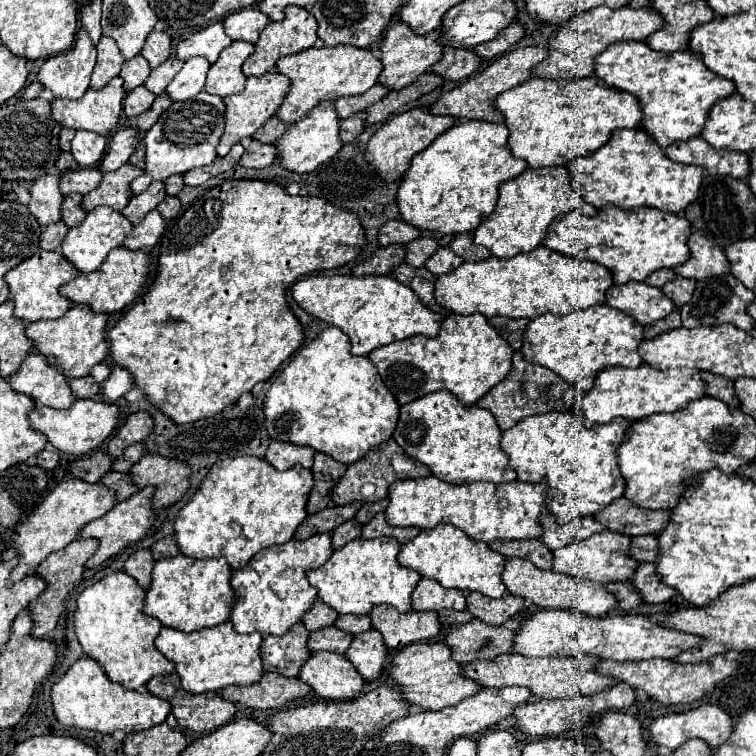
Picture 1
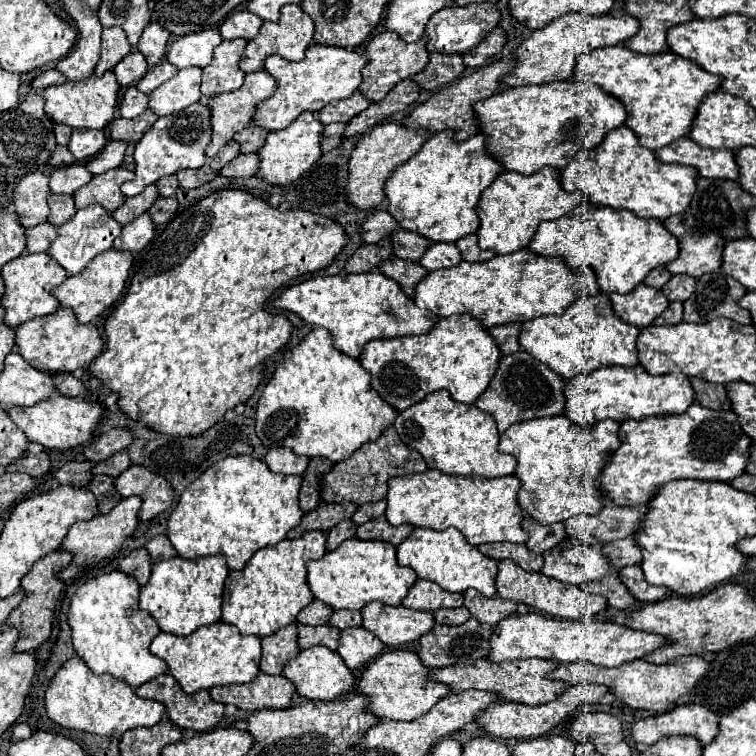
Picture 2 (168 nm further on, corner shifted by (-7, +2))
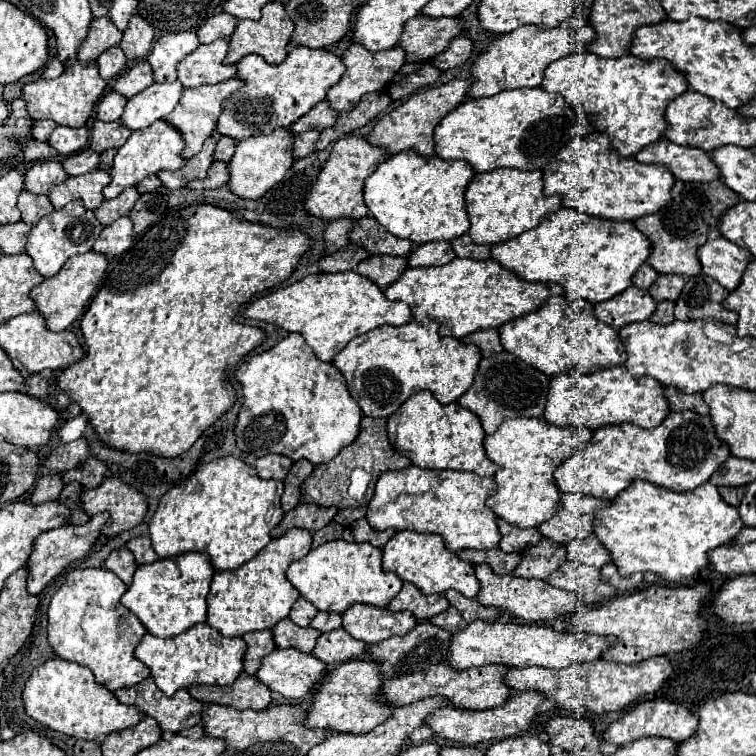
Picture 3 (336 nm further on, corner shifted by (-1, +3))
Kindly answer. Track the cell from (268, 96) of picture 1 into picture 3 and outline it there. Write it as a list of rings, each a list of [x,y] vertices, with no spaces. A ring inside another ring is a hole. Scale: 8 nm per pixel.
[[[230,78],[226,82],[220,82],[220,84],[206,84],[206,86],[198,86],[198,88],[184,88],[178,106],[166,118],[166,122],[170,122],[170,126],[174,126],[182,134],[184,142],[186,142],[186,146],[182,150],[182,158],[184,160],[188,160],[188,158],[192,158],[194,154],[200,152],[204,140],[208,136],[212,136],[212,132],[216,128],[216,120],[218,120],[218,114],[222,110],[222,102],[232,92],[236,92],[238,88],[242,88],[242,82],[236,80],[236,78]]]

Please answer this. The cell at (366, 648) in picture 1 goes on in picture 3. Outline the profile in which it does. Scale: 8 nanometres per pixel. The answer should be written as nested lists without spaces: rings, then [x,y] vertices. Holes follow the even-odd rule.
[[[344,628],[320,634],[312,654],[322,660],[328,666],[336,666],[342,664],[346,660],[356,660],[356,658],[364,658],[366,654],[366,644],[352,638]]]

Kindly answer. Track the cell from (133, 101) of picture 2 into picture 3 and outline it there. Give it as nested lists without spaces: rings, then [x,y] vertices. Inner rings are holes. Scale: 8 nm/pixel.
[[[106,92],[96,106],[96,118],[102,122],[116,122],[126,106],[126,98],[116,92]]]

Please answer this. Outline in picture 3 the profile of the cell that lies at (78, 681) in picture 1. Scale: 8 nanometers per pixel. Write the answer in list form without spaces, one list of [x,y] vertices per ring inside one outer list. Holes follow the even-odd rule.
[[[52,658],[36,666],[24,684],[24,710],[30,718],[50,730],[62,732],[80,740],[100,740],[112,732],[126,730],[142,718],[134,706],[120,704],[116,696],[94,680],[94,674],[80,664]]]

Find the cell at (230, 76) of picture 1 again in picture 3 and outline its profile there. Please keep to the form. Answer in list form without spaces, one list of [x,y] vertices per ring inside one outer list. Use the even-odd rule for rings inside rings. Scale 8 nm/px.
[[[218,40],[198,46],[194,54],[188,54],[178,64],[178,80],[186,88],[202,84],[218,84],[236,76],[236,66],[226,66],[222,60],[228,52],[228,42]]]

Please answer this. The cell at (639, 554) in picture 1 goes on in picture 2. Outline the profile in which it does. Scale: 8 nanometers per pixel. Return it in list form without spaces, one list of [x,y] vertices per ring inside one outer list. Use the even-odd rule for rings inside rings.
[[[632,537],[606,543],[604,553],[616,567],[628,567],[640,563],[640,547],[636,547],[636,541],[632,541]]]

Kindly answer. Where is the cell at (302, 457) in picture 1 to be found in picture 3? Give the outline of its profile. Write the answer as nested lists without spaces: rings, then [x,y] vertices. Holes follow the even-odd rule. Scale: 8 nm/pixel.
[[[268,454],[256,460],[256,472],[260,478],[272,478],[272,480],[284,480],[288,470],[292,466],[292,460],[280,454]]]

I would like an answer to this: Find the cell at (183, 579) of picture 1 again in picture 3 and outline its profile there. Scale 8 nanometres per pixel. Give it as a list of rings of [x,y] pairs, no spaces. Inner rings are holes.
[[[186,552],[182,556],[156,560],[152,564],[138,566],[134,582],[120,602],[136,614],[150,634],[162,638],[178,636],[194,624],[206,622],[206,594],[212,576],[214,568],[202,552]]]

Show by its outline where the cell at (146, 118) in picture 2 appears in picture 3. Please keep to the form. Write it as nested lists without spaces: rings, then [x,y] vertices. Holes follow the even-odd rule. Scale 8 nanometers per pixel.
[[[96,120],[90,132],[90,142],[88,144],[96,152],[104,152],[108,148],[120,148],[130,136],[130,130],[126,126],[120,126],[118,122],[100,122]]]

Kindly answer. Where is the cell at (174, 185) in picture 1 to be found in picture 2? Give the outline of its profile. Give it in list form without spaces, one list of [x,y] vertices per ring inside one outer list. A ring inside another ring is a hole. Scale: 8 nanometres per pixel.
[[[176,175],[162,177],[162,179],[156,181],[156,185],[158,185],[158,191],[160,191],[162,197],[172,197],[178,191],[178,179],[176,179]]]

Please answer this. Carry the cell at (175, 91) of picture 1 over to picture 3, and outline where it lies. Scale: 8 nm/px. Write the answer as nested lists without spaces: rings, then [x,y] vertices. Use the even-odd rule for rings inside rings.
[[[176,80],[172,84],[152,84],[140,94],[132,96],[124,108],[122,118],[118,120],[122,126],[134,130],[142,130],[152,122],[164,118],[174,110],[182,94],[182,84]]]

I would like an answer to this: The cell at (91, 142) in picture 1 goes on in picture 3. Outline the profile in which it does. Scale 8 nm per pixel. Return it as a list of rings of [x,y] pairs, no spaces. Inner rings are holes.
[[[56,126],[52,134],[48,136],[48,144],[58,150],[62,156],[76,154],[78,150],[88,146],[88,130],[86,128],[66,128],[66,126]]]

